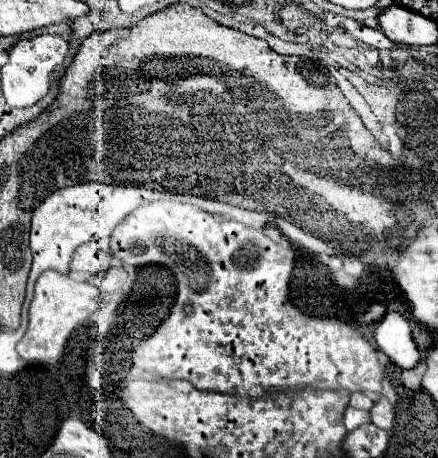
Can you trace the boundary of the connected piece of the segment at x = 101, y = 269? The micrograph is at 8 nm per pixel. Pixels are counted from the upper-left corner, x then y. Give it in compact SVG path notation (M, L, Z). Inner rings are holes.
M86 243L76 249L72 271L86 271L90 275L104 275L110 267L112 255L104 251L98 243Z

